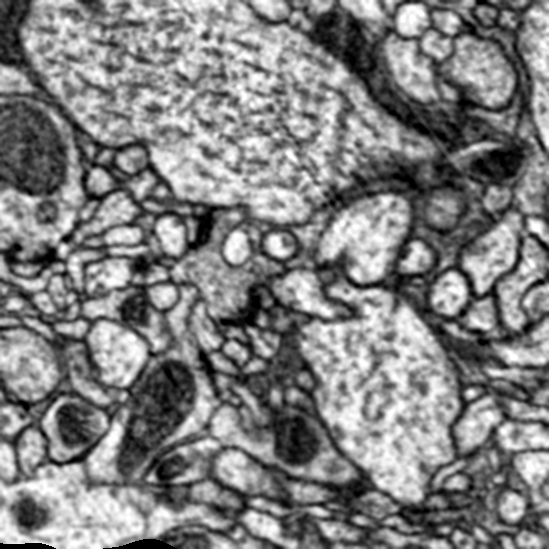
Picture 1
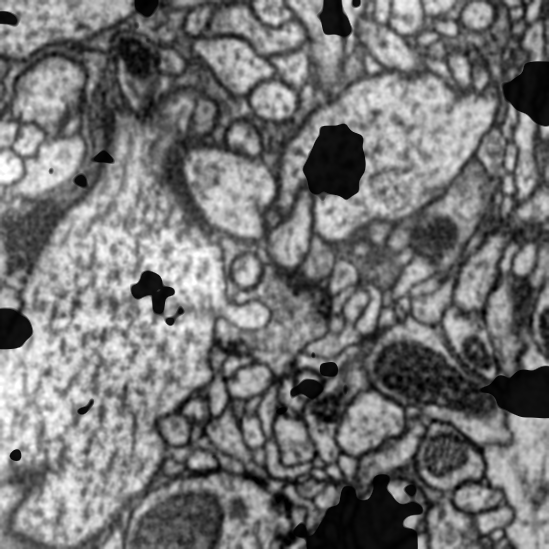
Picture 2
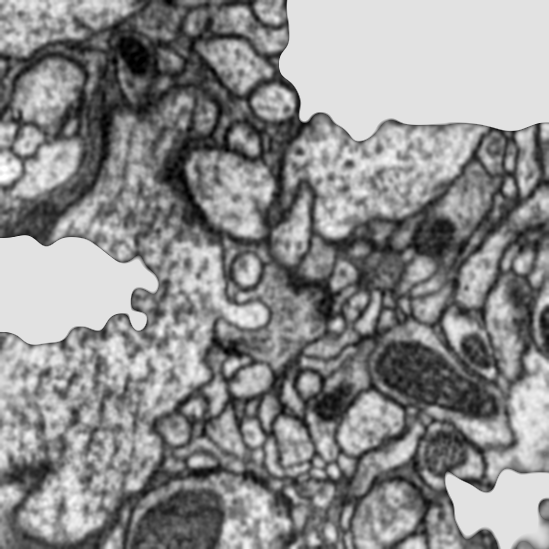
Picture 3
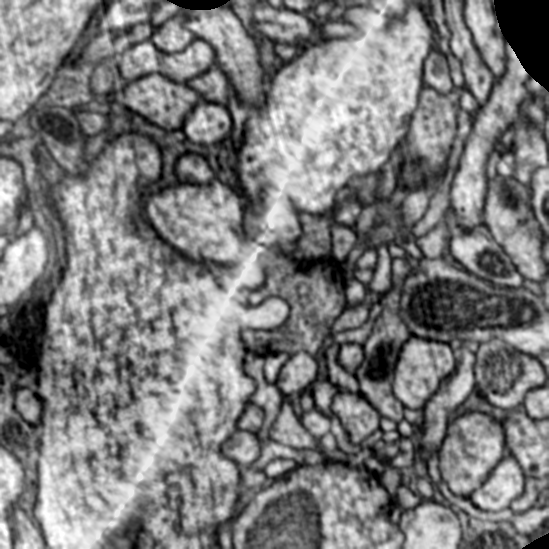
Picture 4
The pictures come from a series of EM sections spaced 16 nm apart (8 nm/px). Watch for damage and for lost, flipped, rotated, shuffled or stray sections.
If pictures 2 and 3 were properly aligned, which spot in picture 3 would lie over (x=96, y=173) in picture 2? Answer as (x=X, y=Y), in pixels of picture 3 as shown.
(x=96, y=173)

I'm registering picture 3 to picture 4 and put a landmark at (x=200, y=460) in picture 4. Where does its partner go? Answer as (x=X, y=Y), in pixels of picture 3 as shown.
(x=131, y=426)

